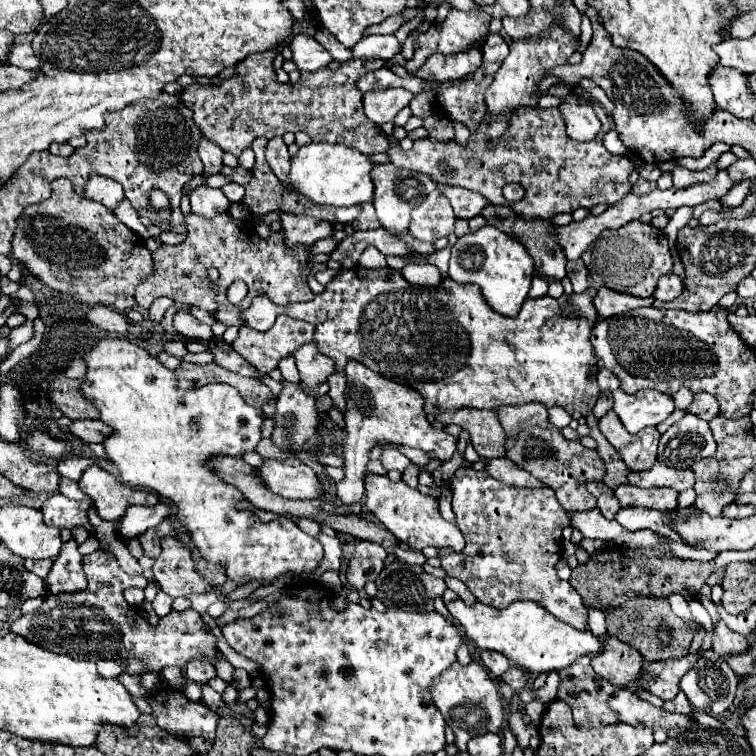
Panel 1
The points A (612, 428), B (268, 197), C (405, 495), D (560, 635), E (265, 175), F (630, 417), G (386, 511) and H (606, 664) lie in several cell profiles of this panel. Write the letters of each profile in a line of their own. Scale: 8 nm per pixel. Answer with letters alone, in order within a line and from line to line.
A
B E
C G
D
F
H

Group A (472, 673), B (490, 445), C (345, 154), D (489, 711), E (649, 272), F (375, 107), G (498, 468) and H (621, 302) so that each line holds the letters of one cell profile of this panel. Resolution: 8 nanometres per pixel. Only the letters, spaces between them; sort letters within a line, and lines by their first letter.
A D
B
C
E
F
G
H

